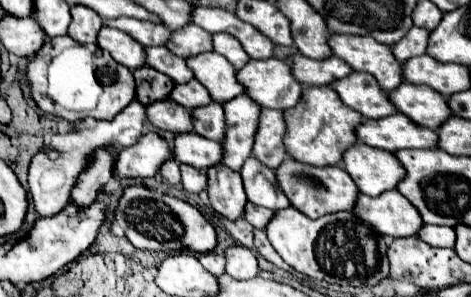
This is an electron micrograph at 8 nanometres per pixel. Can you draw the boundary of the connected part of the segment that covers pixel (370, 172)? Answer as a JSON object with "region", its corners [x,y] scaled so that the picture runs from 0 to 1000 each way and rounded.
{"region":[[[752,481],[726,522],[730,576],[752,603],[760,643],[786,663],[803,663],[815,643],[841,636],[858,576],[845,535],[828,508],[798,502],[773,481]]]}

